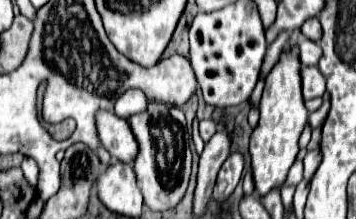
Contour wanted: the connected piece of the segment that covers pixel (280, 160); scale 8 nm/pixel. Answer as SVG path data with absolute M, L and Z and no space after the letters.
M284 47L278 63L266 77L264 95L260 101L260 121L250 137L252 173L258 195L266 195L270 189L280 187L298 155L298 139L308 123L308 109L300 95L300 57L296 47Z

